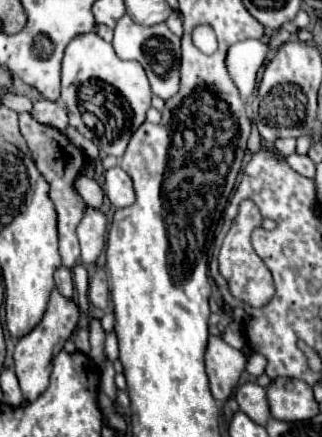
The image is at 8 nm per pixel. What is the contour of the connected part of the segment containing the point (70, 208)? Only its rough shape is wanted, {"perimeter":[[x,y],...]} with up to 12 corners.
{"perimeter":[[20,114],[20,132],[50,184],[62,264],[80,258],[86,202],[74,182],[86,154],[60,130]]}

